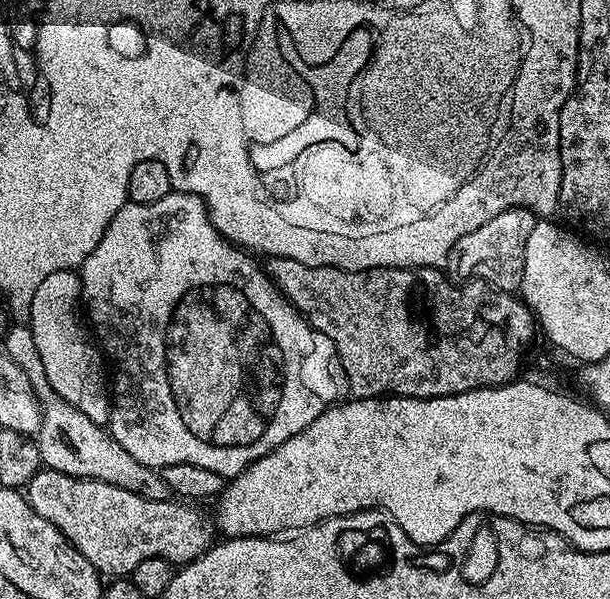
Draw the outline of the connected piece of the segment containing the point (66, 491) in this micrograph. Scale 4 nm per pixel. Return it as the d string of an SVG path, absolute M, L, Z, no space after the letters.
M42 468L31 478L27 486L29 505L43 519L55 527L61 534L83 554L98 573L109 579L125 579L143 563L143 559L162 557L164 561L180 567L194 561L215 544L215 521L193 503L182 503L177 499L156 501L143 499L143 495L135 495L123 487L115 487L111 483L103 483L86 477L63 475L54 469Z

